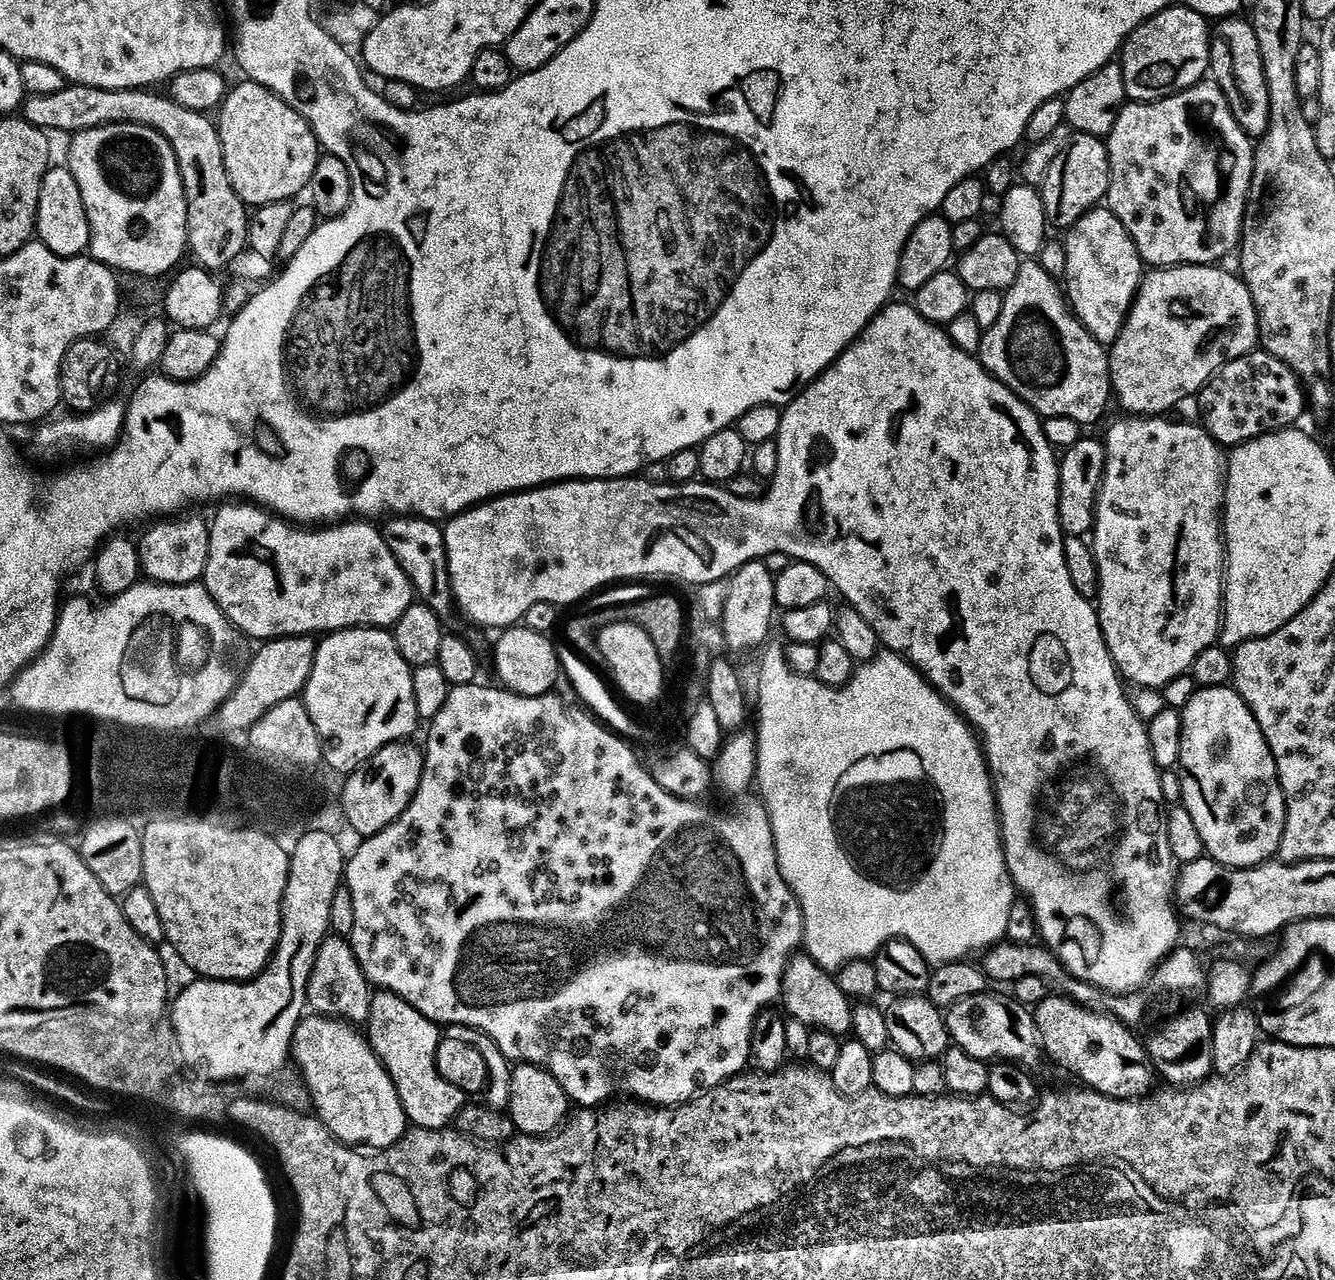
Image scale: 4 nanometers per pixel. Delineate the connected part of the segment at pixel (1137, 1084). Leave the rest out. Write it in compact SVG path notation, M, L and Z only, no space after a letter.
M1061 994L1054 996L1046 997L1034 1008L1043 1051L1077 1076L1083 1087L1098 1094L1115 1100L1147 1097L1153 1091L1152 1083L1157 1082L1158 1073L1148 1056L1145 1041L1140 1041L1131 1027L1113 1016L1093 1012Z

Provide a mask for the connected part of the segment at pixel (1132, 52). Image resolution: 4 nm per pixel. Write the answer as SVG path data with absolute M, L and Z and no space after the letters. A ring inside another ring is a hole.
M1179 4L1154 15L1125 40L1120 65L1129 99L1156 103L1184 92L1207 77L1212 56L1212 28L1207 17Z

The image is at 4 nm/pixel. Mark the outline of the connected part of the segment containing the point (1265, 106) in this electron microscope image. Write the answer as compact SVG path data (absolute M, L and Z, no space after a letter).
M1243 15L1224 18L1214 28L1214 36L1224 47L1220 60L1220 77L1218 83L1226 94L1234 114L1238 118L1238 126L1246 130L1246 134L1256 142L1264 139L1270 122L1270 90L1266 86L1266 66L1262 62L1262 50L1258 42L1258 34L1254 30L1251 19Z

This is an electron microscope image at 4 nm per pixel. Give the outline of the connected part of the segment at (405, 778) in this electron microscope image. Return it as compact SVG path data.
M411 741L390 743L378 754L367 760L347 775L342 796L345 823L349 824L362 837L380 833L388 825L405 813L417 794L424 773L424 754L420 746Z

